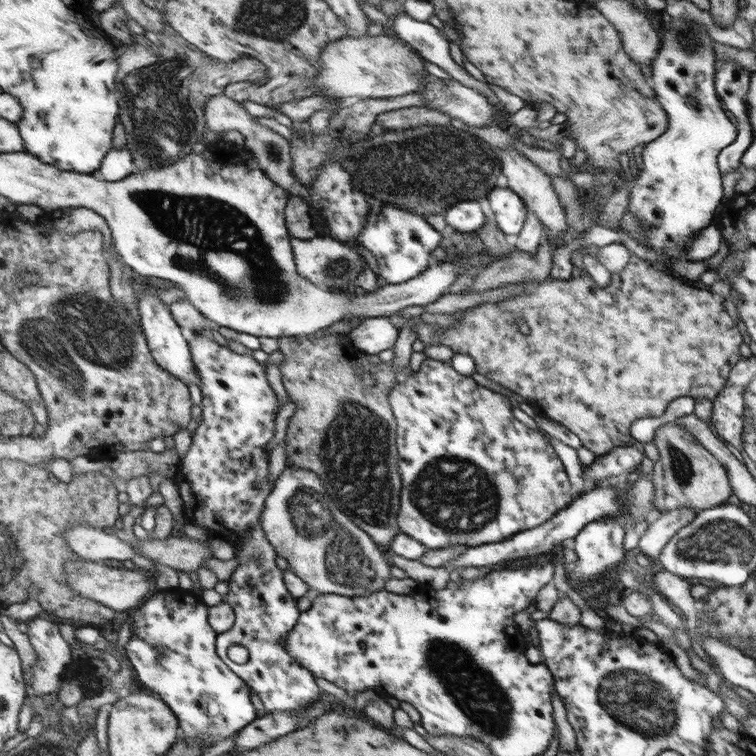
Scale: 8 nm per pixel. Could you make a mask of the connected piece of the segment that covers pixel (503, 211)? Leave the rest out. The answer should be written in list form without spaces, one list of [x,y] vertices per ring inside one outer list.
[[[496,187],[483,199],[489,202],[495,222],[504,234],[520,234],[526,220],[524,200],[512,189]]]

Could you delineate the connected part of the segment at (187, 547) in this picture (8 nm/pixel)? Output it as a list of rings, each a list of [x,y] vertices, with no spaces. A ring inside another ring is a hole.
[[[170,537],[165,540],[154,538],[139,539],[136,552],[152,561],[165,564],[176,573],[183,572],[190,576],[202,567],[204,560],[214,558],[210,544],[189,540],[187,537]]]

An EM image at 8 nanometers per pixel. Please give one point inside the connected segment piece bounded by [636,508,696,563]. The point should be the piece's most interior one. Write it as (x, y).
(653, 539)

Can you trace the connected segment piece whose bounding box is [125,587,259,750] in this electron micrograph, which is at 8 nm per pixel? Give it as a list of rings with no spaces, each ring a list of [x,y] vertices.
[[[172,588],[160,591],[133,614],[132,637],[126,647],[125,656],[129,658],[139,680],[151,691],[158,692],[168,708],[179,718],[181,739],[179,743],[200,743],[204,750],[226,738],[242,731],[247,724],[259,717],[259,712],[250,699],[251,687],[236,676],[220,656],[214,652],[216,631],[202,632],[208,626],[208,608],[200,602],[196,593]]]

